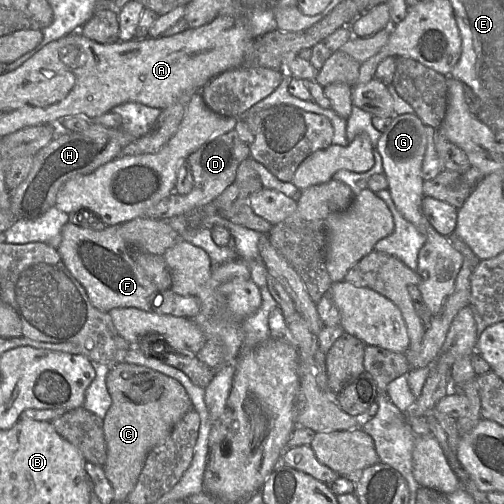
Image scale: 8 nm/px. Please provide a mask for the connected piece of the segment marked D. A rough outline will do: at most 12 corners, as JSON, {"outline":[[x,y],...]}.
{"outline":[[235,129],[186,159],[192,191],[176,192],[144,217],[164,220],[211,202],[235,182],[249,145]]}

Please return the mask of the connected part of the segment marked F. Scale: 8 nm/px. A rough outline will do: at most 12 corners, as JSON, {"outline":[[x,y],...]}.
{"outline":[[67,222],[57,249],[103,312],[151,311],[159,290],[121,225]]}

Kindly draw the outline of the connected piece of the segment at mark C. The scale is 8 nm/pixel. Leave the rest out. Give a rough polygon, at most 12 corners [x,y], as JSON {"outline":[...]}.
{"outline":[[110,365],[103,470],[124,502],[193,408],[176,379]]}

